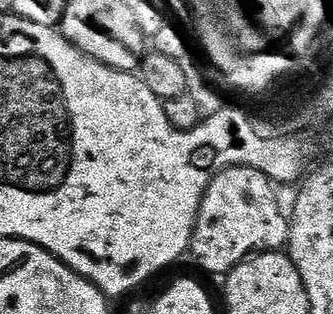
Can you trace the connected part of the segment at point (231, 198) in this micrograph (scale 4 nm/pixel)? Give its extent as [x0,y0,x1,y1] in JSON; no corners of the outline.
[189,167,290,277]

